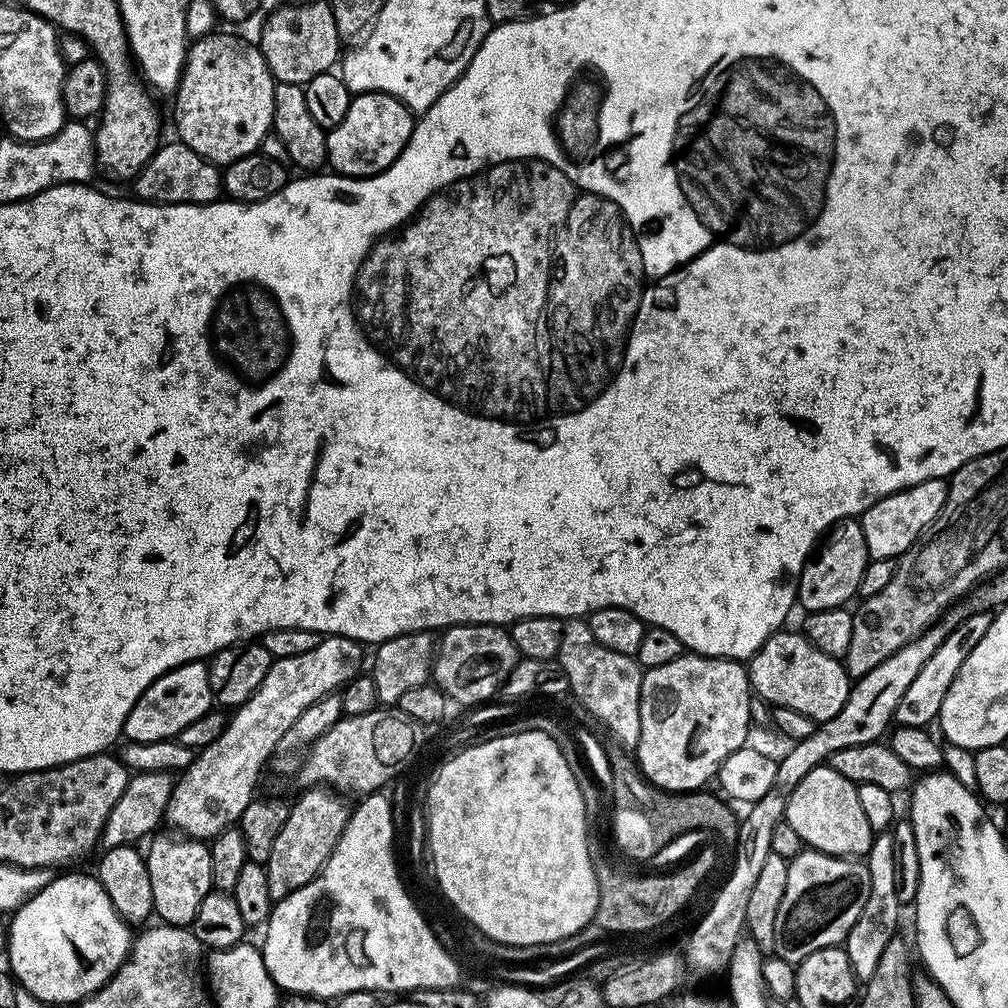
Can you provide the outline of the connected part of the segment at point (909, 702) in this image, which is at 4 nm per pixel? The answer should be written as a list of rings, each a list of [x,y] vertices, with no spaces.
[[[991,611],[972,612],[965,615],[964,619],[949,631],[942,646],[938,646],[938,650],[934,650],[934,654],[930,654],[926,666],[922,666],[922,670],[918,670],[914,682],[910,682],[906,694],[902,694],[902,702],[898,702],[898,710],[894,717],[897,725],[928,728],[931,720],[933,723],[939,717],[942,710],[942,698],[946,698],[946,690],[950,690],[962,662],[966,662],[966,658],[970,658],[970,650],[974,650],[974,646],[978,646],[978,642],[982,642],[986,630],[990,630],[992,618]]]

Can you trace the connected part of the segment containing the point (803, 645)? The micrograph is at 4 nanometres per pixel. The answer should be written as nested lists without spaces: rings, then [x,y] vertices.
[[[788,631],[773,632],[767,642],[747,661],[746,671],[751,691],[755,695],[757,692],[768,703],[768,706],[789,708],[817,722],[834,718],[834,714],[838,714],[838,710],[842,710],[842,706],[848,697],[850,677],[847,667],[837,657],[822,654],[822,650],[818,650],[818,646],[811,644],[803,631]]]

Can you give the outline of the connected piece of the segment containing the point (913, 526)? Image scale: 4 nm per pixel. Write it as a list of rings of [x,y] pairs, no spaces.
[[[923,480],[909,488],[882,498],[871,504],[858,519],[862,526],[862,534],[866,537],[866,550],[874,560],[896,560],[917,540],[923,532],[928,531],[930,522],[938,518],[942,506],[946,502],[948,480]]]

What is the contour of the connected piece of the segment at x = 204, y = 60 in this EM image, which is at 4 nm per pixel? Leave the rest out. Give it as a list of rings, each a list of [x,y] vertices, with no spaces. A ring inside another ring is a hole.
[[[213,30],[201,40],[191,41],[188,57],[184,60],[184,73],[180,75],[180,85],[175,90],[176,132],[179,143],[190,146],[211,164],[227,166],[255,153],[262,138],[272,132],[274,118],[274,90],[277,81],[268,69],[259,47],[240,36]]]

